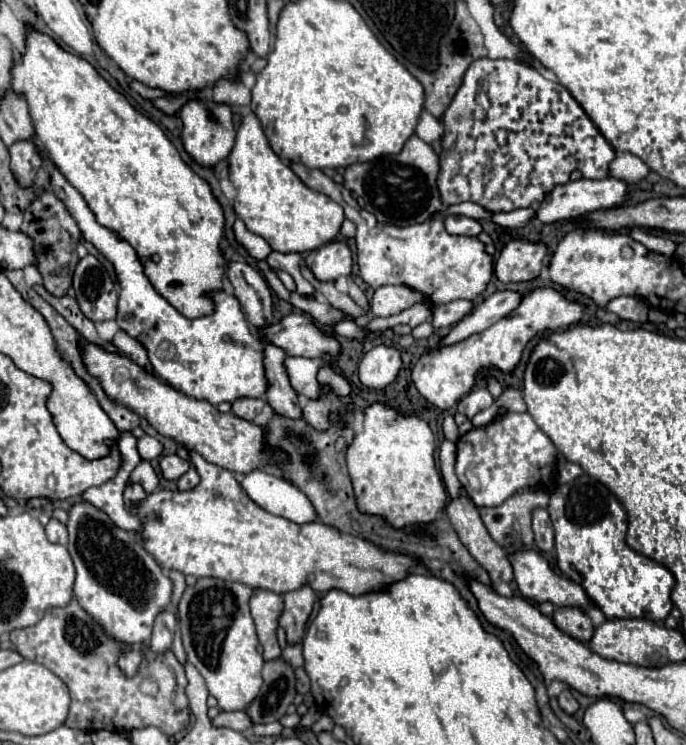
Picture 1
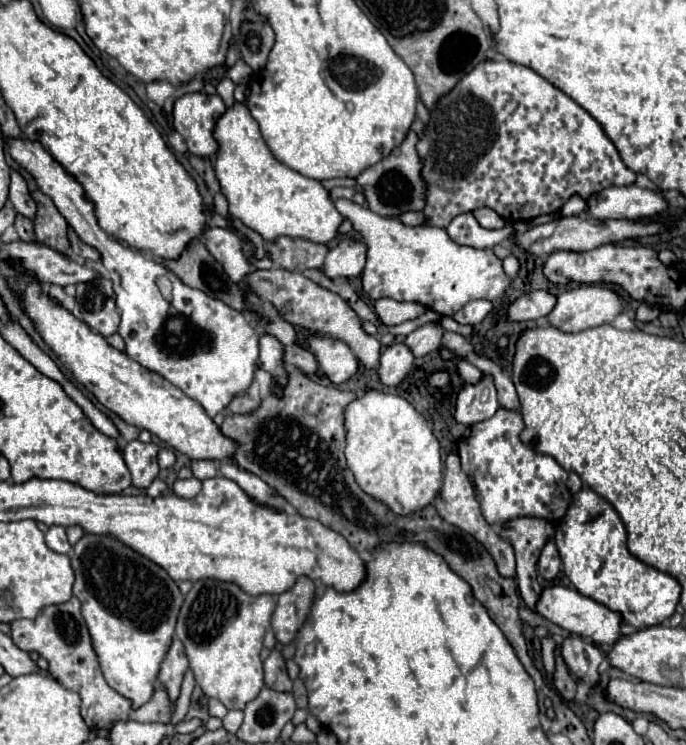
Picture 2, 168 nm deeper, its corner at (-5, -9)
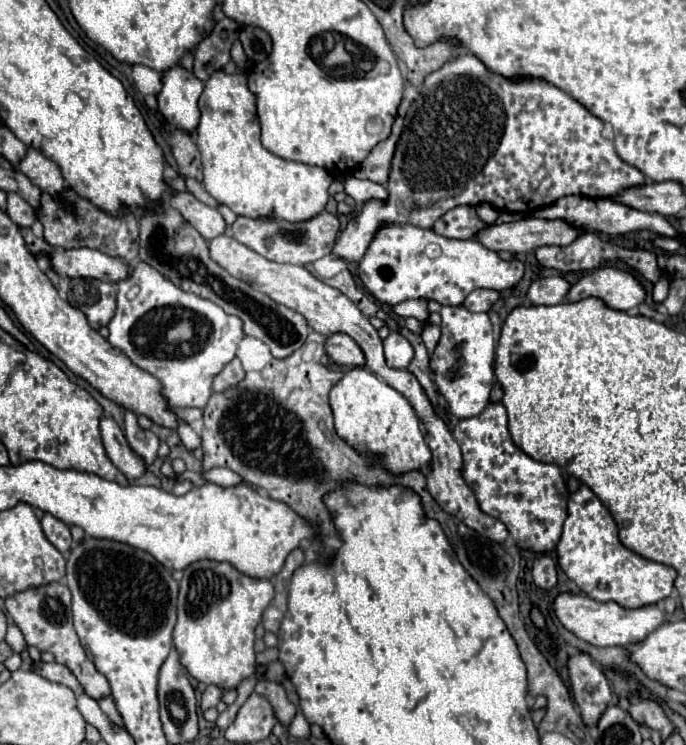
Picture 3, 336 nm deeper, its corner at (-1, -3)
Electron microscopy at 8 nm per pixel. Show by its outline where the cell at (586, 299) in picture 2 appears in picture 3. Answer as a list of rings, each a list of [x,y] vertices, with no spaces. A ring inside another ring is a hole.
[[[605,266],[587,272],[577,284],[573,284],[567,302],[579,302],[589,296],[605,300],[605,304],[615,310],[629,310],[639,306],[647,294],[633,274]]]

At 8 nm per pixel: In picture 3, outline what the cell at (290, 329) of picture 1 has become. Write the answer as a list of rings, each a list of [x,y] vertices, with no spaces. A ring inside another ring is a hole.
[[[333,334],[325,342],[327,356],[331,362],[341,364],[341,366],[363,366],[365,364],[365,354],[359,348],[359,344],[347,336],[347,334]]]

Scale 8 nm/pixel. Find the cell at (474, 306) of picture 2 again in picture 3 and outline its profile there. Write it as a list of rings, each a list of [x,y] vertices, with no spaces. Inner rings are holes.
[[[477,288],[473,290],[463,306],[469,310],[469,312],[489,312],[489,308],[499,300],[499,292],[495,290],[487,290],[487,288]]]

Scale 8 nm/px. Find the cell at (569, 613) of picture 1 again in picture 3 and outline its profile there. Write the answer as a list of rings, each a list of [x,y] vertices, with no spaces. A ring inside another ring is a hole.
[[[587,654],[571,656],[567,668],[575,702],[581,708],[581,720],[585,726],[595,726],[613,698],[607,678]]]

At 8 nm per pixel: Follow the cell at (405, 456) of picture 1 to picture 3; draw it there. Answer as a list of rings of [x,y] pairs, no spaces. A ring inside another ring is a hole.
[[[351,368],[329,392],[331,410],[335,414],[337,434],[359,452],[373,452],[383,456],[383,466],[391,472],[425,470],[431,460],[431,450],[421,432],[421,422],[413,406],[391,388],[387,382],[379,380],[367,368]]]

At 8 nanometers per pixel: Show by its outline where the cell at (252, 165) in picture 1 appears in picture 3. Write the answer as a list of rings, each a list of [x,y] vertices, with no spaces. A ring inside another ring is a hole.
[[[221,68],[203,84],[203,94],[199,96],[201,120],[197,126],[197,148],[203,162],[203,186],[217,202],[227,204],[235,214],[241,216],[265,216],[265,212],[273,212],[273,216],[281,216],[281,220],[309,220],[309,216],[317,216],[317,212],[325,210],[329,200],[327,188],[333,176],[325,168],[283,160],[265,150],[259,140],[261,128],[255,102],[257,98],[249,90],[245,74],[227,74]]]

